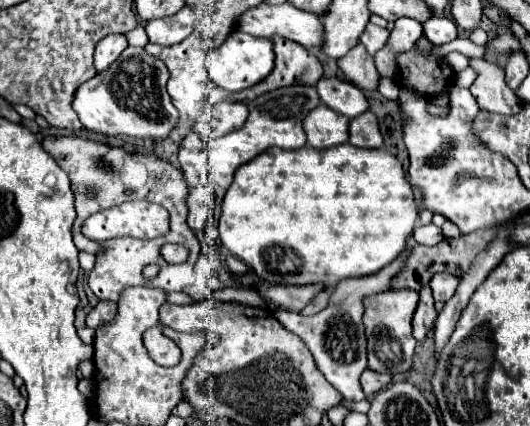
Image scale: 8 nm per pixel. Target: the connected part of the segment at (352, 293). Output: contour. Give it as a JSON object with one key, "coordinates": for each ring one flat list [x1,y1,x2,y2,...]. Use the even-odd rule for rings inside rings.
{"coordinates":[[405,251,399,255,399,259,395,259,393,263,389,263,387,267,377,271,375,275,341,281,335,287,331,305,313,317,303,317,301,313,291,313,285,309,279,309,275,313,275,317,279,319,279,323,285,329,297,333,305,341,311,355,315,357,319,371,347,401,363,401,365,399,365,393,359,385,359,377,367,369,367,351,365,351,367,339,365,339,363,303,361,301,365,295,383,293,389,289,389,287,385,287,385,283,389,283,389,275,393,275,393,271,397,271,397,267,401,267,401,259,405,259]]}

